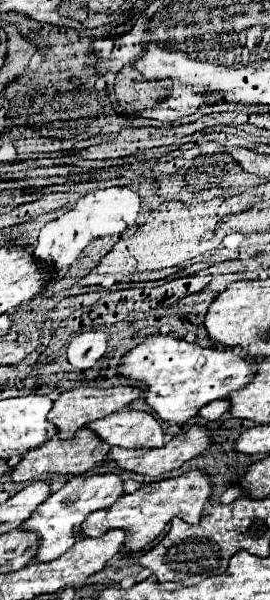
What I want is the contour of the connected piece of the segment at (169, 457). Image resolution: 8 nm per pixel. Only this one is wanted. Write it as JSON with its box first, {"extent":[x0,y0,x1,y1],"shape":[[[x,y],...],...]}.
{"extent":[109,426,211,476],"shape":[[[191,426],[187,432],[173,436],[161,448],[117,448],[113,446],[109,456],[115,464],[129,472],[139,472],[147,476],[159,476],[163,472],[171,472],[181,468],[183,462],[203,454],[211,446],[211,436],[205,426]]]}

